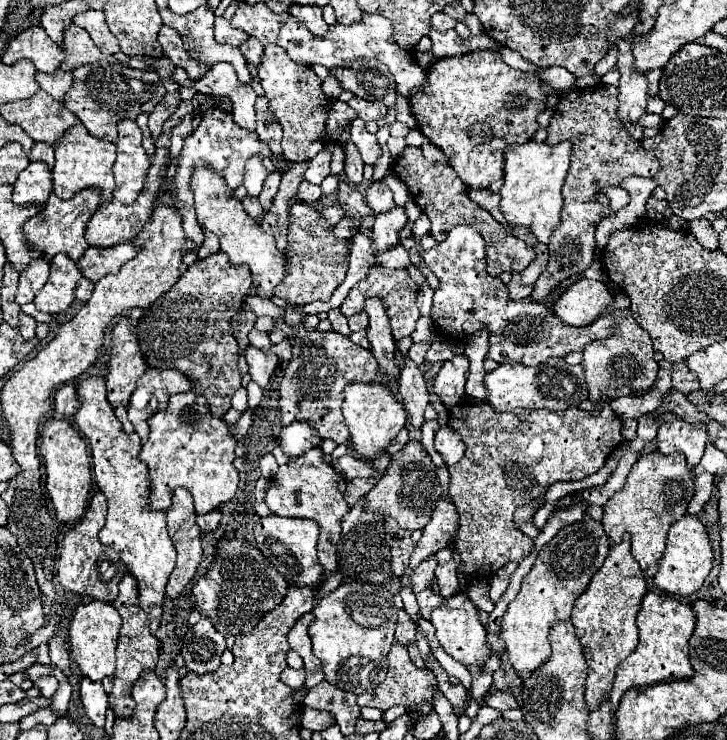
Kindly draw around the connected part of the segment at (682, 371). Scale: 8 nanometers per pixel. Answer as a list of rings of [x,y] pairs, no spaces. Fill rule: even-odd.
[[[683,361],[673,363],[673,389],[679,389],[683,395],[699,391],[699,381],[695,381],[697,377],[685,367]]]

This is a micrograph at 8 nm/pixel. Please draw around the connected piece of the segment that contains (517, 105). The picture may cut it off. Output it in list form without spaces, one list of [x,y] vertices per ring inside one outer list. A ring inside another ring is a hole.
[[[473,51],[465,53],[465,57],[461,55],[435,61],[427,73],[427,87],[415,93],[411,109],[417,117],[421,133],[449,157],[457,177],[469,189],[489,189],[493,181],[503,177],[503,149],[511,143],[527,143],[539,129],[537,115],[545,109],[545,95],[539,87],[539,79],[533,73],[523,73],[509,67],[497,51]],[[475,123],[491,127],[491,139],[475,143],[469,135],[469,129]]]

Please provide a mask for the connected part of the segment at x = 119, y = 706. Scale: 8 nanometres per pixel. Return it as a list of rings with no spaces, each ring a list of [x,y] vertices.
[[[125,575],[123,581],[119,583],[119,595],[117,595],[113,607],[119,611],[121,619],[123,619],[123,627],[121,627],[119,643],[117,643],[117,669],[115,669],[115,685],[109,693],[109,709],[119,719],[119,717],[131,717],[131,713],[135,709],[135,703],[131,699],[131,687],[143,671],[155,669],[157,657],[159,657],[159,641],[149,631],[147,615],[143,613],[143,609],[139,607],[139,601],[137,601],[137,583],[131,575]]]

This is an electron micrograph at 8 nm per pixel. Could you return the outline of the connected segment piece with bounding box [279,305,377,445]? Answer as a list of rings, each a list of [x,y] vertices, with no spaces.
[[[287,305],[283,309],[283,321],[293,327],[293,337],[287,337],[293,347],[293,357],[283,371],[279,387],[281,421],[289,425],[293,421],[307,421],[323,439],[333,439],[338,445],[349,439],[344,418],[339,417],[343,405],[343,389],[351,383],[373,383],[377,377],[377,361],[371,351],[351,343],[347,337],[335,331],[305,329],[305,313],[301,305]]]

